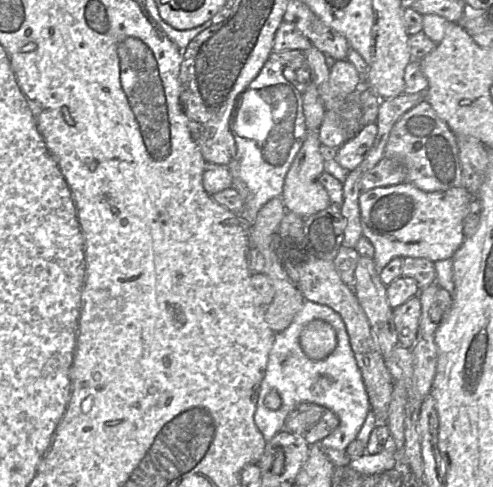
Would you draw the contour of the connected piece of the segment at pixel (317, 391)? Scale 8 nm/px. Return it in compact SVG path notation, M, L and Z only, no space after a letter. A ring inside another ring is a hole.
M305 299L302 309L291 324L285 330L275 333L265 375L260 384L254 422L266 442L285 429L286 417L303 402L324 406L338 416L339 425L336 430L313 445L340 451L345 450L356 439L371 410L362 373L357 365L341 316L328 306ZM316 319L329 323L337 335L335 350L323 360L310 359L300 347L300 334L303 328ZM271 390L276 390L281 397L282 405L278 410L271 410L265 406L265 398Z

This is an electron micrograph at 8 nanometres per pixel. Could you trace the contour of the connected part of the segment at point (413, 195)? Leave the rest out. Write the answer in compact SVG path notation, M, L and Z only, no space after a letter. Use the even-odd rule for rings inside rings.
M410 182L361 191L362 233L374 246L377 271L381 272L395 257L426 258L433 262L452 258L465 240L463 221L472 199L464 186L427 192Z

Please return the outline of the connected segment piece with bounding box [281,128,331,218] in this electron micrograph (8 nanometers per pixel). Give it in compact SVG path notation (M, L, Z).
M306 128L305 140L295 156L284 180L281 198L285 208L303 218L322 211L331 204L329 195L320 182L320 176L324 172L324 159L319 152L319 147L319 130L307 131Z

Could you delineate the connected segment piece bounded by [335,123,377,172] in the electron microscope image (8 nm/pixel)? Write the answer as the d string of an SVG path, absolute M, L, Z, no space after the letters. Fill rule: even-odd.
M376 123L363 127L358 134L344 142L337 151L335 161L349 172L357 168L372 148L377 135Z

